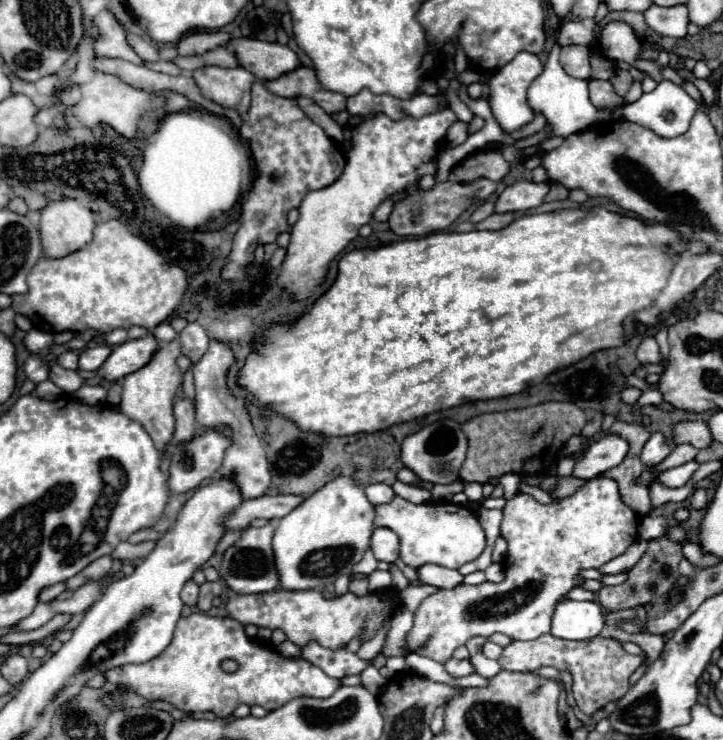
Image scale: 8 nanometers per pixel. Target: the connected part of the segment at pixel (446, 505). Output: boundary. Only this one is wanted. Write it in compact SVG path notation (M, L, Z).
M400 496L392 502L374 506L374 526L390 528L400 538L400 558L406 566L420 568L424 564L438 564L446 568L460 568L462 564L476 560L484 546L486 534L478 522L478 516L466 506L456 506L452 502L424 502L412 504Z

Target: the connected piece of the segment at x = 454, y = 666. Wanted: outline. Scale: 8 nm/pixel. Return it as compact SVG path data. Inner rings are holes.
M450 658L444 666L446 666L446 670L448 670L452 676L470 676L470 674L474 674L474 666L472 666L470 660Z

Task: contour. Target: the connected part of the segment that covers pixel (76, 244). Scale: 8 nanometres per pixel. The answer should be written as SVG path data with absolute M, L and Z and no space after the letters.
M62 198L50 202L42 212L40 212L40 238L42 238L42 250L48 258L64 258L72 252L88 248L92 242L92 232L96 228L94 212L80 204L74 198Z

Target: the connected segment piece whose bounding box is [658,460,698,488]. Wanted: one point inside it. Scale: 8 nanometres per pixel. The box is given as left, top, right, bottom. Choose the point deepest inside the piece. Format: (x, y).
(675, 477)

